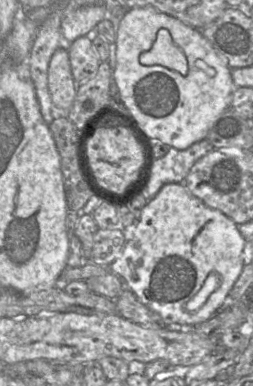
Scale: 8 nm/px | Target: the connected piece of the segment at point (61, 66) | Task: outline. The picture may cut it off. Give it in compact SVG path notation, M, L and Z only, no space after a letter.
M59 47L52 55L47 73L48 91L52 104L69 113L78 83L73 78L68 50Z

